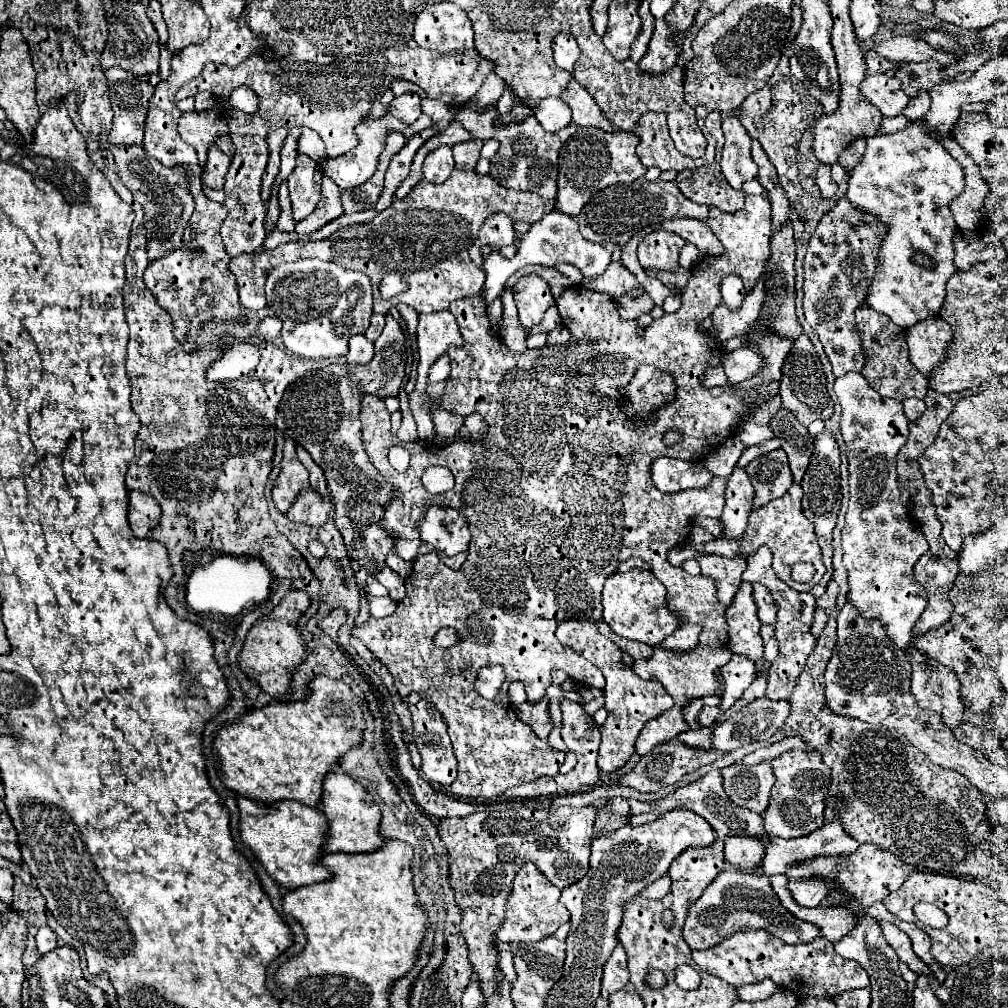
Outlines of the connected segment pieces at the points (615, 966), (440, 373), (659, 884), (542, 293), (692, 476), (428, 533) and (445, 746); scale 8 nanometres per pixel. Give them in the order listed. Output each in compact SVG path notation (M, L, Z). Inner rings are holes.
M618 946L614 948L612 956L608 958L608 962L604 964L604 976L602 976L602 998L608 998L612 992L620 990L624 984L628 982L628 968L626 968L626 954L624 954L624 946Z
M442 354L436 362L434 362L434 366L430 368L430 382L442 382L442 380L446 380L450 376L450 358L446 356L446 354Z
M662 876L660 880L652 882L652 886L646 886L640 896L646 898L646 900L662 900L670 890L670 878L668 876Z
M538 274L522 276L514 284L514 300L518 306L520 326L526 334L530 334L530 330L542 322L544 312L554 304L548 282L542 280Z
M666 456L652 462L650 474L660 492L678 492L678 488L706 488L716 478L700 462L684 462Z
M430 506L420 524L420 538L422 542L432 544L438 552L456 556L468 550L470 530L458 510Z
M410 694L406 698L408 710L412 712L412 738L416 742L420 758L422 758L420 770L424 772L426 780L436 782L436 784L440 784L440 790L450 792L450 784L456 780L458 762L456 762L454 752L452 752L452 744L450 744L450 738L446 734L446 724L442 722L442 716L432 706L426 706L424 702L426 700L422 696L418 696L418 694Z

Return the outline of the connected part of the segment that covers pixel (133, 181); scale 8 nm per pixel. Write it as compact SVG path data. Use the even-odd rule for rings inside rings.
M110 146L110 150L122 182L132 190L134 198L144 208L148 260L158 260L180 246L180 236L192 216L194 202L192 194L188 194L188 172L182 166L166 168L164 164L156 162L156 158L148 156L142 146Z

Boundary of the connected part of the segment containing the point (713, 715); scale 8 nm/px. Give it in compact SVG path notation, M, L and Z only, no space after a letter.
M704 706L700 716L698 716L698 724L700 726L712 726L720 716L720 710L716 706Z

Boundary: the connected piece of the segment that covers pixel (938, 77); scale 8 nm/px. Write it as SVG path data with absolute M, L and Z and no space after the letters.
M928 60L928 62L920 62L920 64L906 64L906 68L898 68L896 70L896 78L902 80L902 90L908 94L908 96L916 96L918 90L930 90L934 84L942 82L942 66L934 60Z

